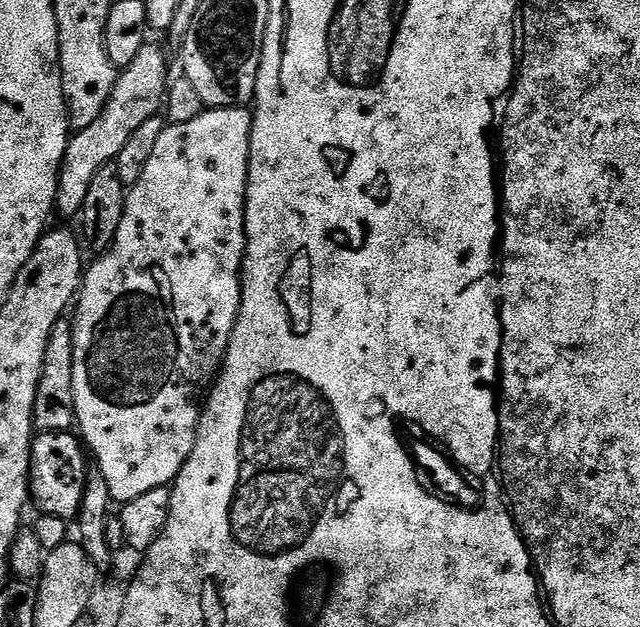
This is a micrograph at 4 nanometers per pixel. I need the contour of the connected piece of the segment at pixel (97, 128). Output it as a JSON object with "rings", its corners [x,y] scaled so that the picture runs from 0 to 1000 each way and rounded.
{"rings":[[[228,69],[209,100],[186,112],[178,145],[153,190],[141,196],[141,203],[120,206],[108,217],[103,247],[94,262],[94,284],[88,300],[89,341],[113,346],[130,341],[134,311],[141,306],[141,292],[147,292],[147,279],[159,273],[159,266],[177,262],[181,249],[197,234],[200,223],[209,217],[209,209],[228,196],[228,190],[245,185],[258,172],[263,153],[263,91],[239,69]]]}

